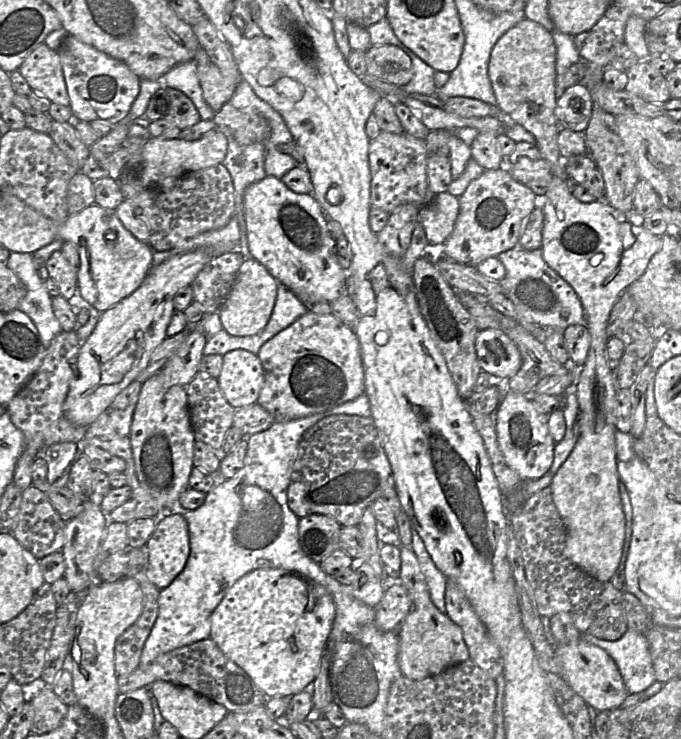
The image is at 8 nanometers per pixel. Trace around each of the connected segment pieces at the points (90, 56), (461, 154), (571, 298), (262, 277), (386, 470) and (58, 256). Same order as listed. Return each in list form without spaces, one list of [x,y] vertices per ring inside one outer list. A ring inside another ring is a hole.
[[[69,35],[64,40],[58,52],[70,98],[70,108],[77,119],[89,123],[94,120],[102,120],[102,122],[116,125],[129,114],[139,94],[141,79],[124,62],[80,41],[73,35]]]
[[[430,130],[425,139],[429,154],[447,156],[451,162],[452,178],[458,178],[472,158],[471,148],[456,133],[448,130]]]
[[[517,245],[496,258],[506,269],[506,275],[499,283],[503,294],[515,306],[518,323],[530,322],[542,327],[546,332],[558,332],[562,335],[568,326],[585,324],[585,311],[578,295],[570,284],[544,261],[541,248],[526,250]]]
[[[244,258],[235,282],[219,310],[223,329],[232,336],[246,337],[259,333],[268,323],[277,296],[278,281],[253,258]]]
[[[331,415],[323,418],[302,436],[298,454],[292,466],[287,487],[287,504],[299,518],[323,514],[334,518],[341,526],[357,526],[364,510],[379,498],[384,490],[394,488],[390,462],[372,417]]]
[[[57,250],[52,253],[46,263],[46,268],[49,276],[58,284],[61,296],[73,303],[73,301],[78,298],[78,268],[74,267],[67,260],[62,250]]]

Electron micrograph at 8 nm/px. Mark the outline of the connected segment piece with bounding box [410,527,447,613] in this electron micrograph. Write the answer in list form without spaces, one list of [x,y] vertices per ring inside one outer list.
[[[412,527],[411,535],[412,543],[410,548],[416,555],[421,572],[424,574],[431,601],[440,612],[446,613],[445,589],[447,578],[435,566],[421,537]]]

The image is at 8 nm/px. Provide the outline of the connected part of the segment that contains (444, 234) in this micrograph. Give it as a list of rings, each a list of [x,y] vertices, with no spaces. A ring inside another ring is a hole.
[[[446,192],[434,195],[425,206],[420,207],[419,223],[423,226],[428,244],[442,246],[452,234],[459,214],[459,198]]]

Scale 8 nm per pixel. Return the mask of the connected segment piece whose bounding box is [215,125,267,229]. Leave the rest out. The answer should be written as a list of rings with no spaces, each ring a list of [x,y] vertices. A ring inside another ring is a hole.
[[[216,125],[215,129],[222,132],[227,139],[227,153],[221,164],[226,167],[232,178],[234,217],[238,220],[239,229],[245,229],[244,193],[251,184],[267,176],[264,168],[265,147],[263,143],[239,144],[226,126]],[[239,156],[243,157],[242,164],[235,163]]]

